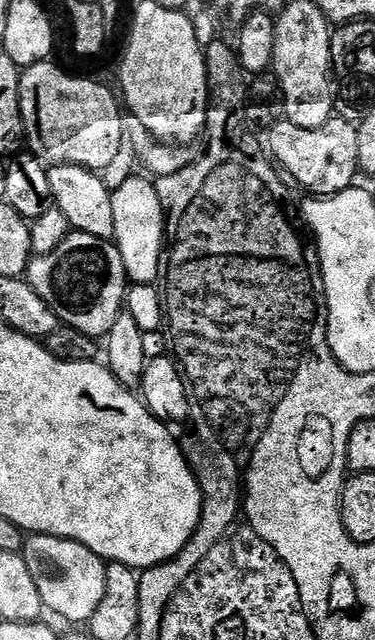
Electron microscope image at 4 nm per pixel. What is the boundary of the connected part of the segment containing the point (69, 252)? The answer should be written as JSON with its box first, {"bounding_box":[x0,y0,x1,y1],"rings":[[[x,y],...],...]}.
{"bounding_box":[25,231,129,337],"rings":[[[72,231],[65,241],[61,241],[61,245],[57,245],[57,249],[53,249],[53,253],[34,256],[27,267],[25,278],[37,293],[37,297],[41,297],[41,301],[45,301],[49,309],[53,309],[60,324],[96,337],[106,337],[109,329],[113,329],[113,321],[117,321],[120,311],[124,310],[129,286],[121,253],[114,242],[98,239],[80,231]]]}

